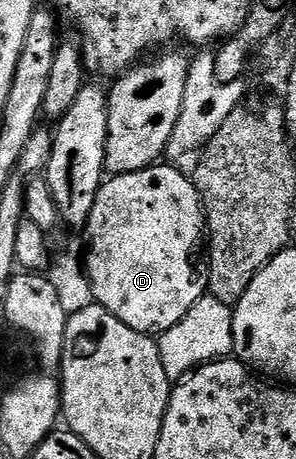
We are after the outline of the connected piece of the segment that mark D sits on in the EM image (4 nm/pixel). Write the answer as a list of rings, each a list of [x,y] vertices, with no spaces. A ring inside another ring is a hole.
[[[155,163],[147,169],[119,173],[103,180],[92,207],[92,215],[84,226],[84,270],[90,281],[93,300],[116,315],[120,323],[132,327],[132,331],[147,335],[161,335],[176,327],[176,323],[180,323],[180,319],[192,311],[192,303],[208,293],[208,281],[203,270],[201,273],[194,266],[194,248],[198,240],[204,237],[202,196],[187,174],[185,177],[180,170],[162,164]]]

